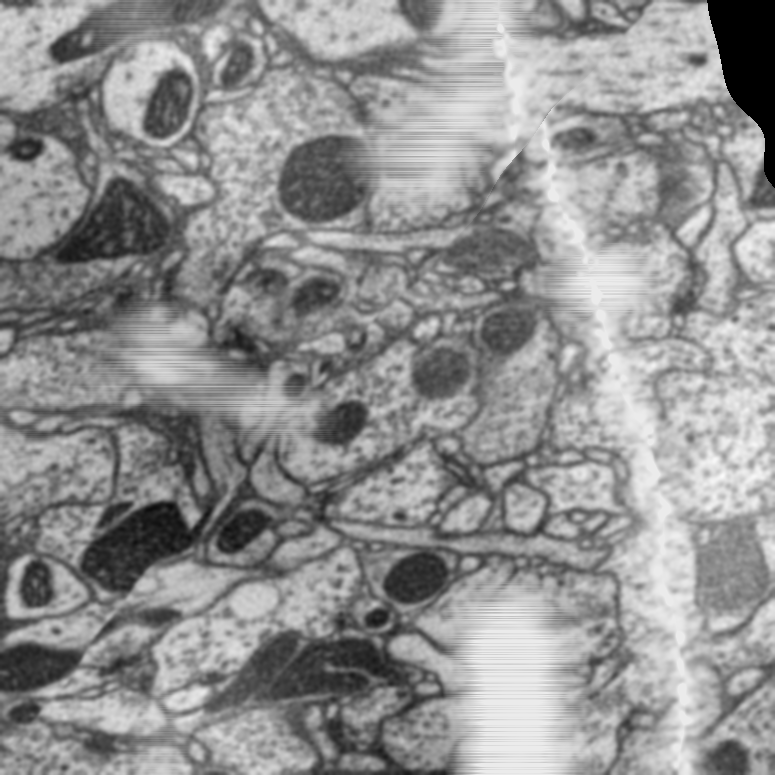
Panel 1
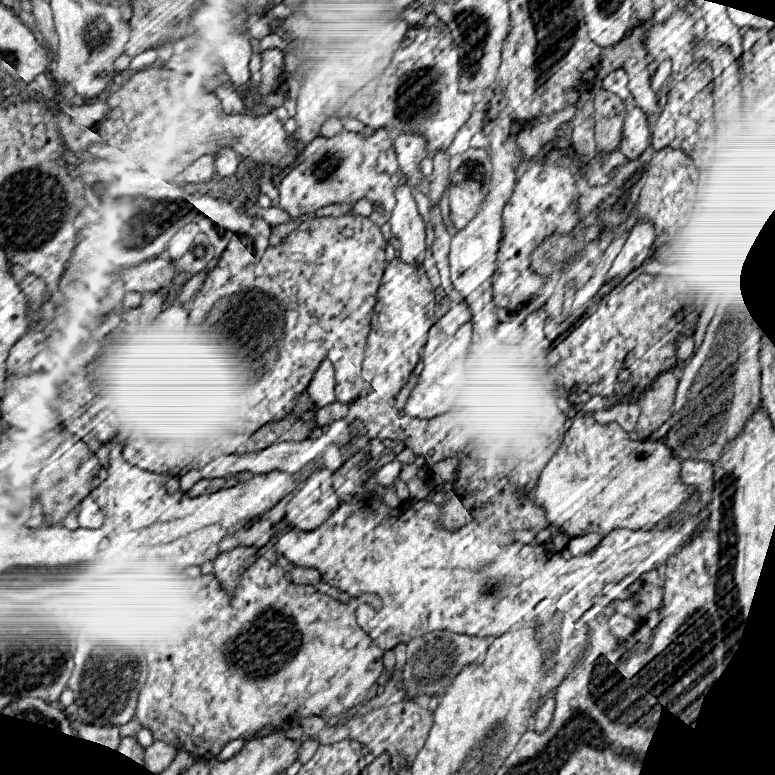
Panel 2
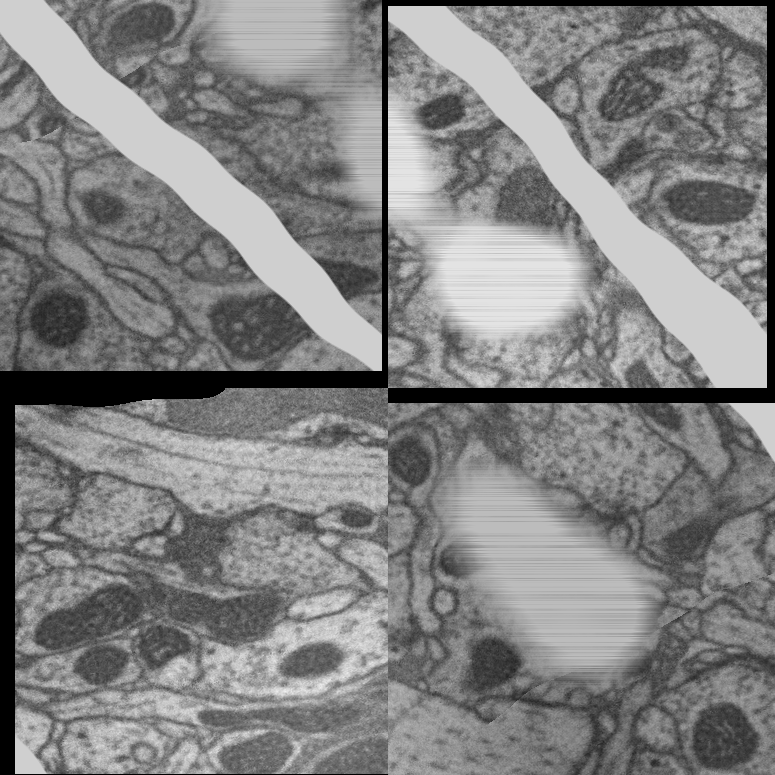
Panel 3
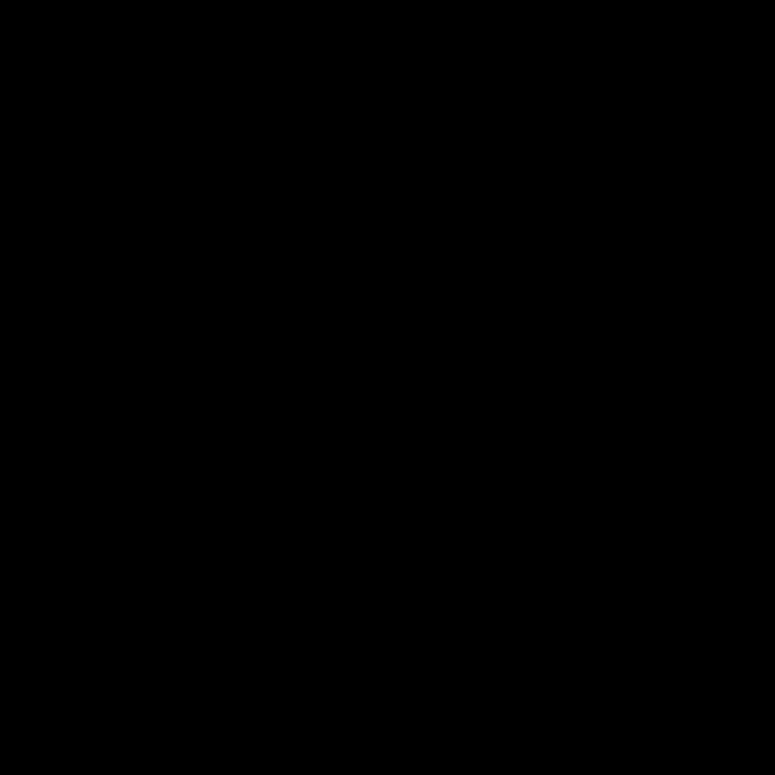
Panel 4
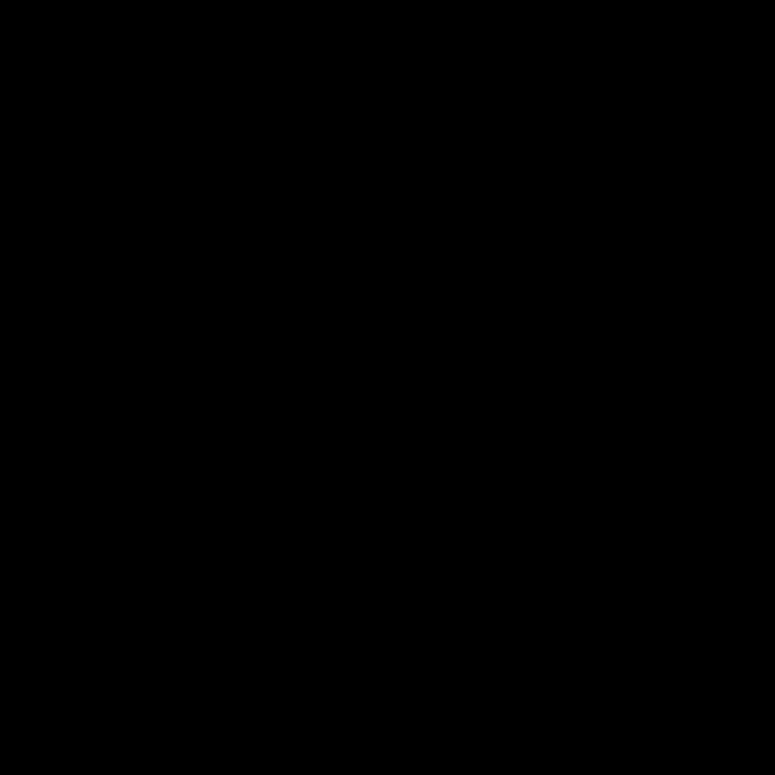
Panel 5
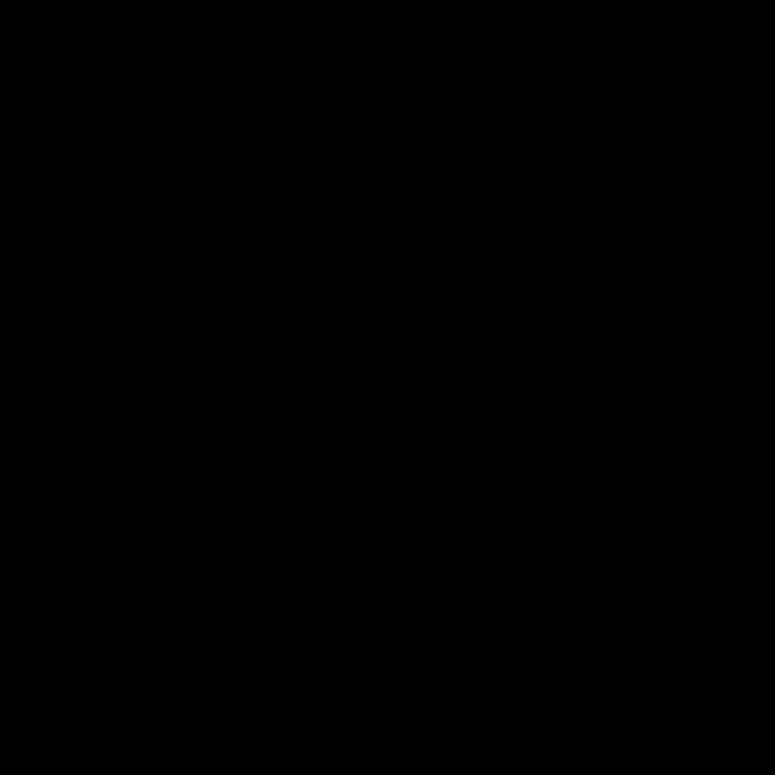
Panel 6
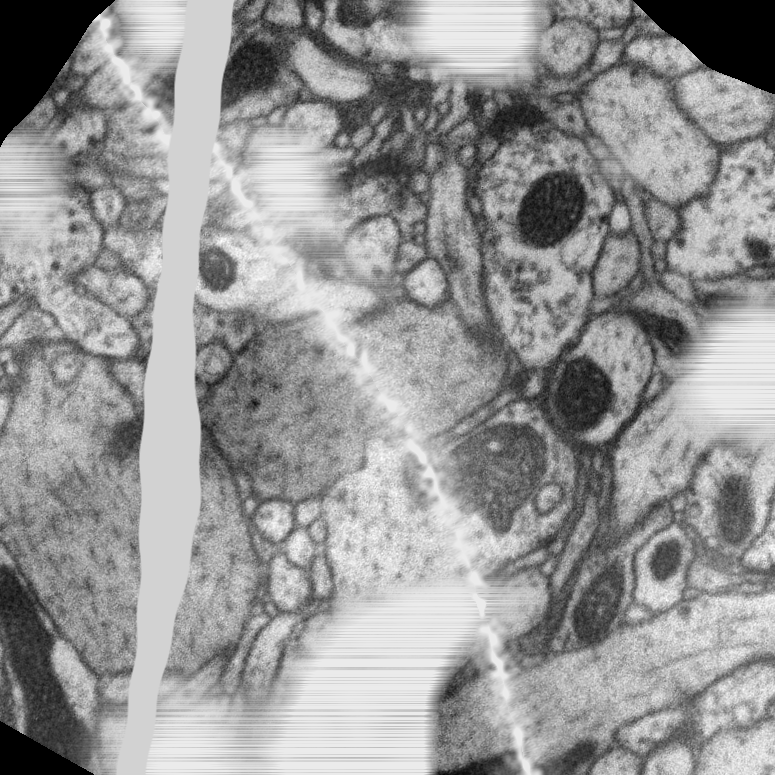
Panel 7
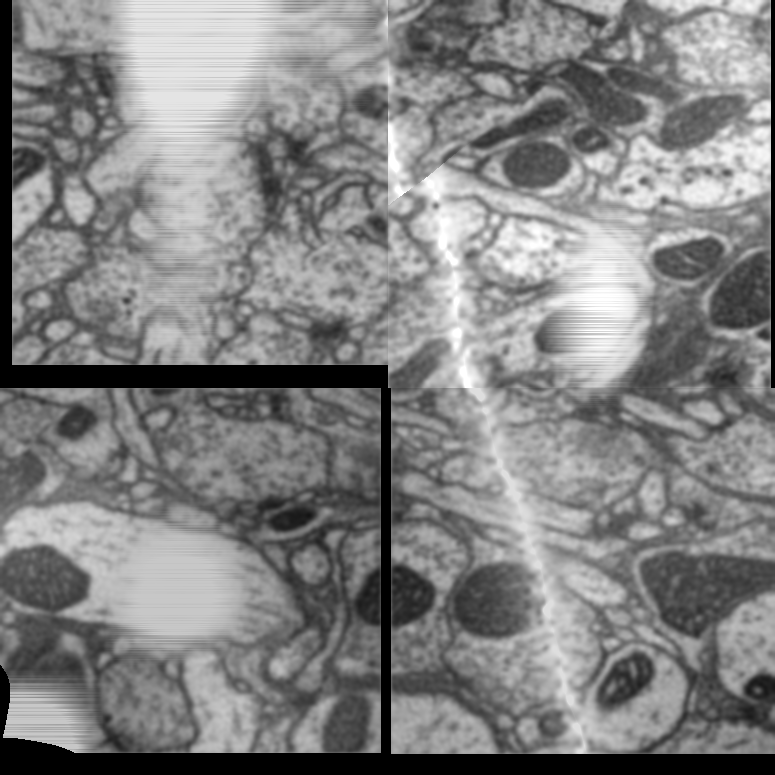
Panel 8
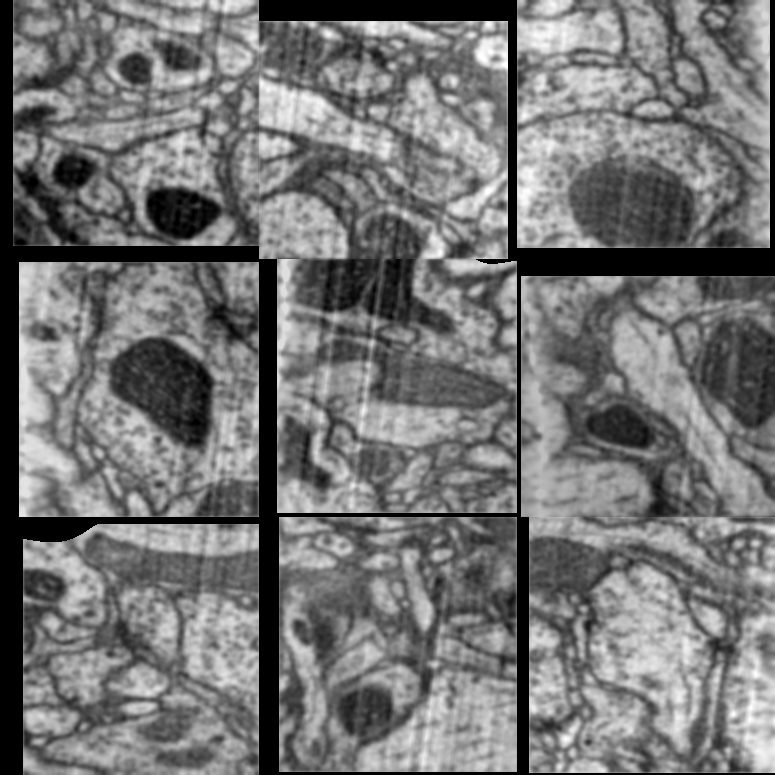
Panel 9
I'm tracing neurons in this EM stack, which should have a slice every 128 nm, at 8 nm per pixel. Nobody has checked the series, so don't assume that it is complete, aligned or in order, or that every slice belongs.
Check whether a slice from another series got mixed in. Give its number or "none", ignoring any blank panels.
7

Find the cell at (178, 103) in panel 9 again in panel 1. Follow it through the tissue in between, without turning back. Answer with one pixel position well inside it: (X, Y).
(409, 579)

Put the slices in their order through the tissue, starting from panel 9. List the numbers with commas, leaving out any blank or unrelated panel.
9, 2, 1, 8, 3

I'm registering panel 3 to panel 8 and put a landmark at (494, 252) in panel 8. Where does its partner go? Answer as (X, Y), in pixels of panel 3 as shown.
(65, 753)

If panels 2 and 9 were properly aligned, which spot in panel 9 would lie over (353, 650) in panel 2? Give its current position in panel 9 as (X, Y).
(133, 290)

